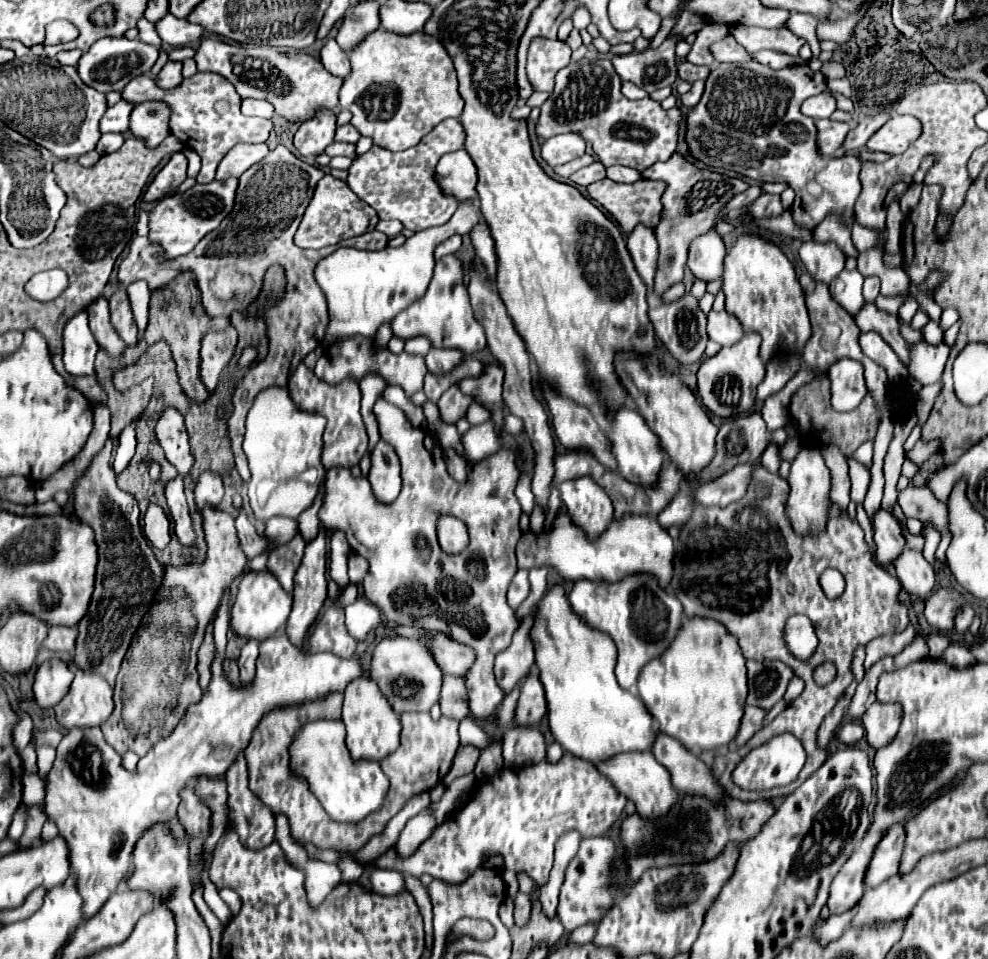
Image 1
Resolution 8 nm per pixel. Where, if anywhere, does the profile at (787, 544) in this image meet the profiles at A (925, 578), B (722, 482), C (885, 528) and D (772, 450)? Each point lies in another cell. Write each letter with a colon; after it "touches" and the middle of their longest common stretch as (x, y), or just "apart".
A: touches (899, 581)
B: touches (750, 483)
C: touches (876, 561)
D: touches (769, 470)

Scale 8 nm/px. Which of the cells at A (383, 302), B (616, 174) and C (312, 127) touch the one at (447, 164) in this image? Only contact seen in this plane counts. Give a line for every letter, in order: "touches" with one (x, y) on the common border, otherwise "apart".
A: touches (467, 200)
B: apart
C: apart

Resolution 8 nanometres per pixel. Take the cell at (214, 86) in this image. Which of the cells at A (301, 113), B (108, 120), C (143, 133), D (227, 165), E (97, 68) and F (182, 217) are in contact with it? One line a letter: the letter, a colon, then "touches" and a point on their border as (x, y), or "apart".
A: touches (224, 78)
B: touches (127, 101)
C: touches (161, 101)
D: touches (232, 148)
E: touches (132, 79)
F: touches (207, 182)

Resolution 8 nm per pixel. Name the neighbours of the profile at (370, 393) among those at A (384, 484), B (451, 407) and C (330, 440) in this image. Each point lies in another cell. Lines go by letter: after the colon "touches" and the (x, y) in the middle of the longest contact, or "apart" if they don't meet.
A: touches (374, 446)
B: apart
C: touches (362, 417)

